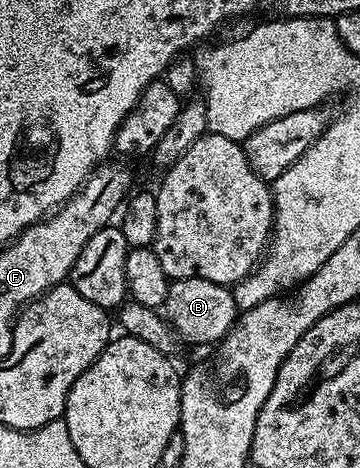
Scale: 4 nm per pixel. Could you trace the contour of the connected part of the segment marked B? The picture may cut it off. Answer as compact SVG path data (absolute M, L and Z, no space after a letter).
M177 278L169 281L162 314L175 331L177 339L193 342L196 346L211 347L219 344L230 332L238 317L238 307L235 293L227 286L201 278Z

